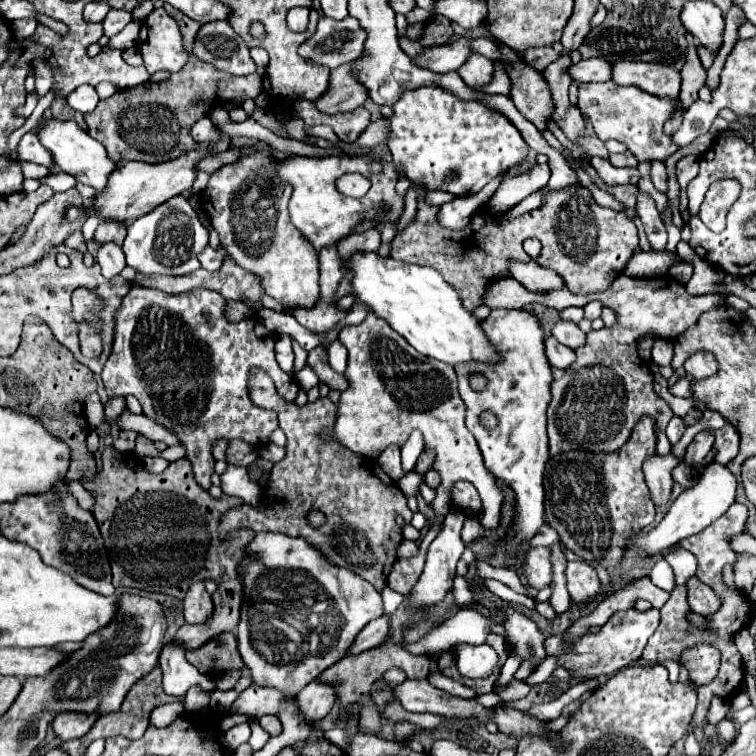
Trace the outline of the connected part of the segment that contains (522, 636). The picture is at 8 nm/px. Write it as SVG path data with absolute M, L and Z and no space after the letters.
M501 609L507 615L505 631L507 631L507 653L511 657L519 657L521 661L529 661L535 667L545 659L545 635L527 615L515 609Z

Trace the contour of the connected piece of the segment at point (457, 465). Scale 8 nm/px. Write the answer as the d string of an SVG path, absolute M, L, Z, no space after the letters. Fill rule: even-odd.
M371 311L359 325L343 327L337 339L349 353L345 371L349 389L341 393L341 399L337 403L337 417L331 429L333 437L341 445L347 445L353 453L375 459L389 445L403 447L411 431L417 429L423 435L425 451L435 453L435 461L431 467L441 475L441 493L437 493L435 499L431 501L435 523L429 525L425 537L421 539L419 553L411 559L403 559L403 563L395 563L393 571L387 577L387 585L393 591L407 595L421 577L427 547L441 529L439 519L449 513L451 487L455 485L455 481L465 479L477 487L483 501L481 525L489 529L497 527L499 523L503 493L497 487L497 481L491 477L491 473L487 473L477 441L465 427L467 407L459 397L457 377L451 365L439 363L431 357L423 357L421 353L411 349L411 345L387 325L387 321L375 317L375 313Z

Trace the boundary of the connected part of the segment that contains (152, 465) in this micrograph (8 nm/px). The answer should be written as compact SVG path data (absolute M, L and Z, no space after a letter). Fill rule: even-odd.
M145 457L143 465L149 473L161 473L169 465L169 461L165 461L163 457Z

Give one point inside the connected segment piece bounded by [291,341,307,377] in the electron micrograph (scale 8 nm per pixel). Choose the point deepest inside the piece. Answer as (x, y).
(300, 354)

